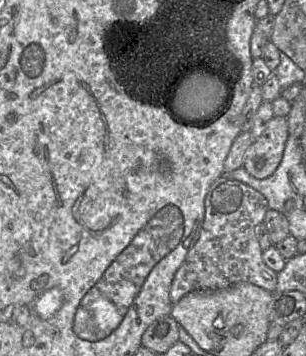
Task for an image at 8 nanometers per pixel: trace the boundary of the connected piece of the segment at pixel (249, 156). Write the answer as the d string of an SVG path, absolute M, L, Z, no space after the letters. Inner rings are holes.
M273 116L261 135L254 138L252 144L248 147L242 167L257 179L265 179L272 175L281 162L288 136L287 117Z

